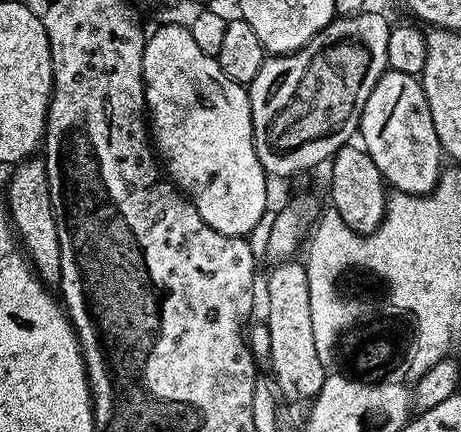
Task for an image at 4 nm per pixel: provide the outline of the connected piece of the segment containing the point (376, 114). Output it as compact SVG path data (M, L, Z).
M383 72L369 94L369 102L365 102L358 135L363 136L362 147L377 162L377 170L381 170L384 181L394 191L424 196L435 187L445 153L435 133L420 77Z

